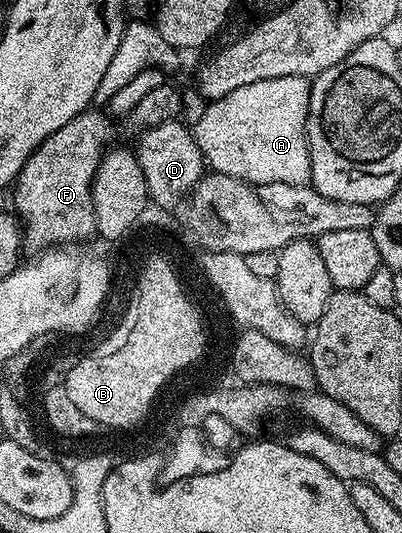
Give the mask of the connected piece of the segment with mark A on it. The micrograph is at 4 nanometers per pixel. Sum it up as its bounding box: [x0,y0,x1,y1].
[193,76,311,185]

